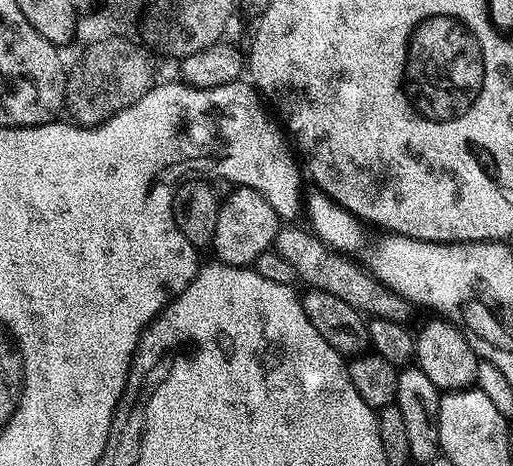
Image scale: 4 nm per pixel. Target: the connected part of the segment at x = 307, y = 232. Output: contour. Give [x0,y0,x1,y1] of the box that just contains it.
[273,225,413,324]

